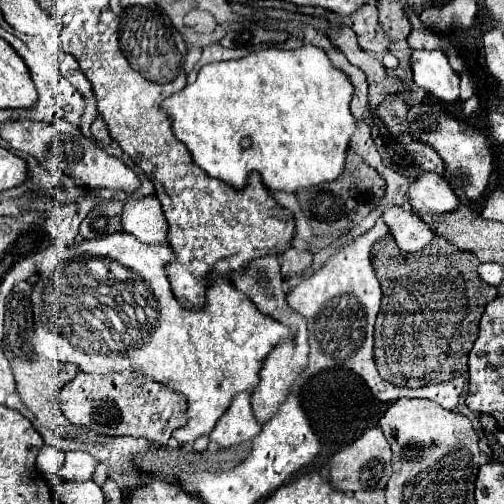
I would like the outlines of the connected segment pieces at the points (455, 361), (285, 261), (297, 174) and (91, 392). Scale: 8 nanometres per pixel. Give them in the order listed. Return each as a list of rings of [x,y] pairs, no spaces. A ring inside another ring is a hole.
[[[389,235],[373,245],[371,261],[383,289],[381,311],[375,323],[375,363],[379,375],[385,381],[401,387],[435,385],[461,377],[467,371],[467,355],[479,335],[479,319],[483,309],[497,297],[497,289],[481,281],[477,275],[479,259],[469,251],[457,249],[439,235],[435,235],[435,239],[419,253],[405,255]]]
[[[289,247],[281,257],[279,257],[279,263],[281,263],[281,275],[285,279],[289,277],[295,277],[299,273],[303,273],[305,269],[311,267],[311,261],[313,261],[313,255],[309,251],[297,251],[293,247]]]
[[[267,47],[243,59],[203,65],[197,73],[197,81],[167,97],[163,109],[173,119],[173,133],[177,139],[187,145],[193,161],[211,177],[217,177],[235,189],[245,189],[249,173],[259,171],[267,189],[297,191],[333,181],[343,173],[349,139],[357,129],[357,119],[349,111],[351,97],[353,85],[347,75],[333,67],[319,47]],[[241,139],[249,139],[249,147],[243,147]]]
[[[79,371],[77,377],[67,383],[59,393],[59,403],[67,419],[77,427],[87,427],[85,431],[95,431],[109,437],[145,437],[155,445],[167,445],[171,433],[187,423],[187,401],[183,395],[147,379],[139,383],[133,373],[109,373],[109,375],[89,375]]]

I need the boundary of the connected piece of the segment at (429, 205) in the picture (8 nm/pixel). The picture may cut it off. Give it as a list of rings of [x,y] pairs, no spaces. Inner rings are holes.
[[[423,173],[411,183],[409,201],[413,211],[427,223],[431,223],[435,213],[449,213],[461,205],[451,185],[435,173]]]

